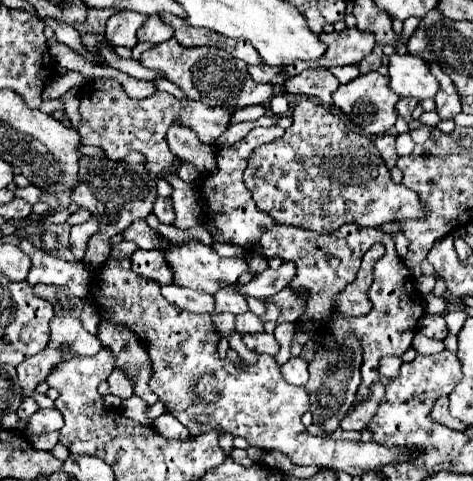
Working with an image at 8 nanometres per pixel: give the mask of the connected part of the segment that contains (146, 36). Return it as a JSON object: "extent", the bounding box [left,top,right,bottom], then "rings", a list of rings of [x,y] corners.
{"extent":[138,16,172,44],"rings":[[[150,16],[146,24],[138,30],[138,40],[140,42],[150,42],[150,44],[162,44],[172,38],[172,28],[168,28],[158,16]]]}

